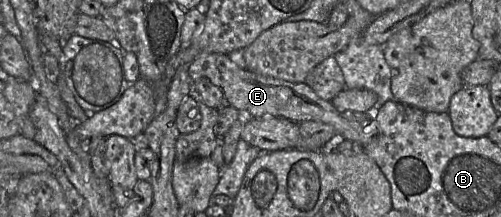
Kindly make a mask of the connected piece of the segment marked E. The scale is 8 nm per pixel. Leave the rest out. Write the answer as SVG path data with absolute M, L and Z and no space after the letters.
M208 53L193 60L188 66L192 81L207 78L221 89L225 104L236 108L247 118L277 117L301 123L320 121L331 125L338 138L354 141L361 147L369 142L372 135L366 135L364 129L374 121L374 111L339 112L331 102L317 96L306 83L291 83L269 76L255 74L248 69L241 69L227 55Z

